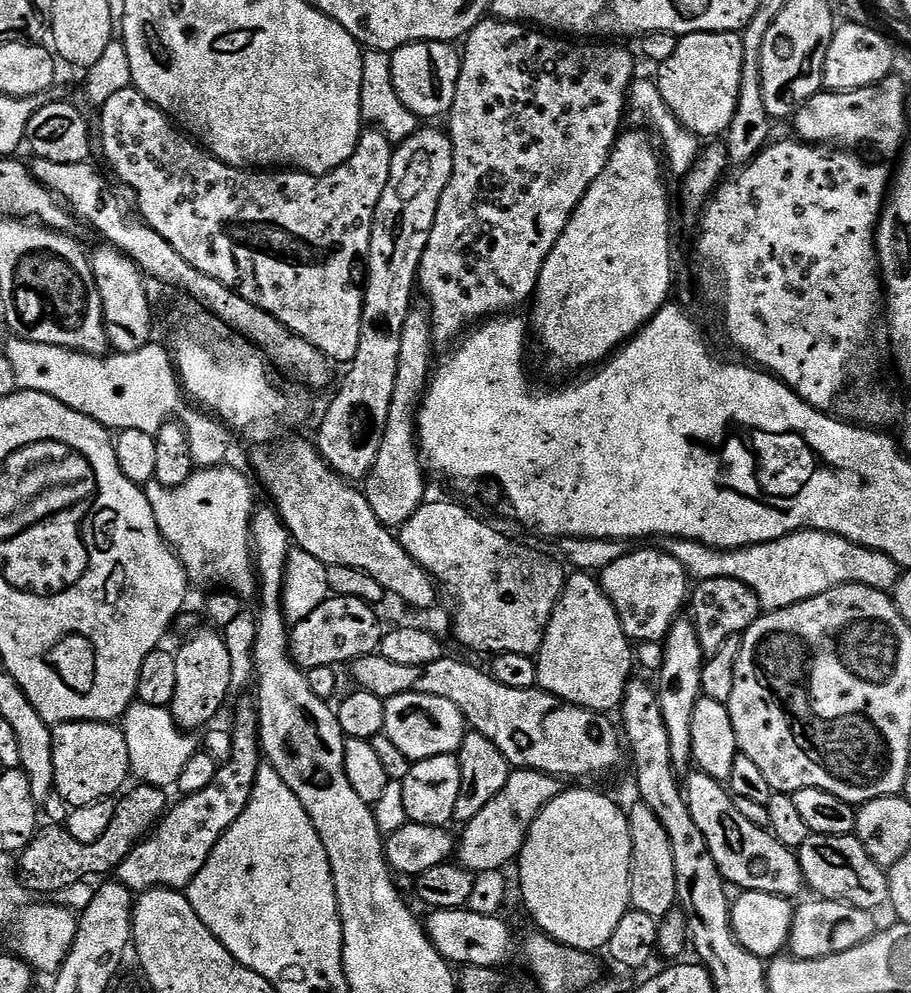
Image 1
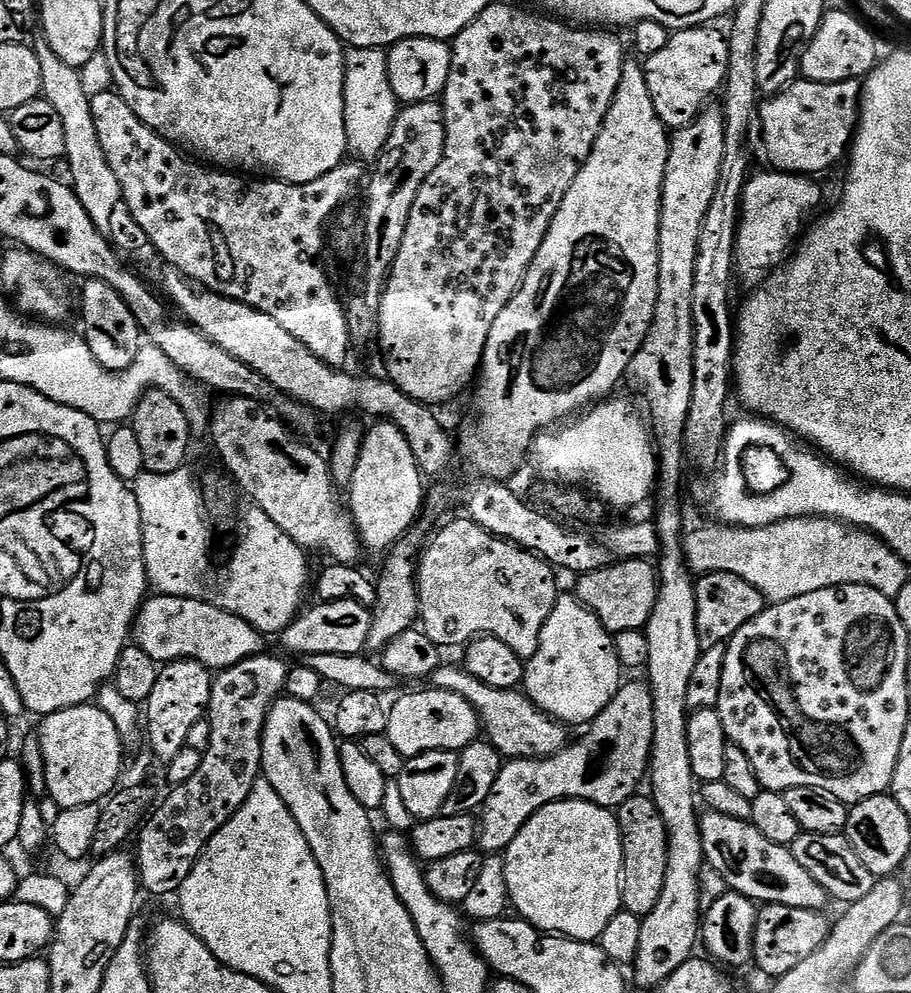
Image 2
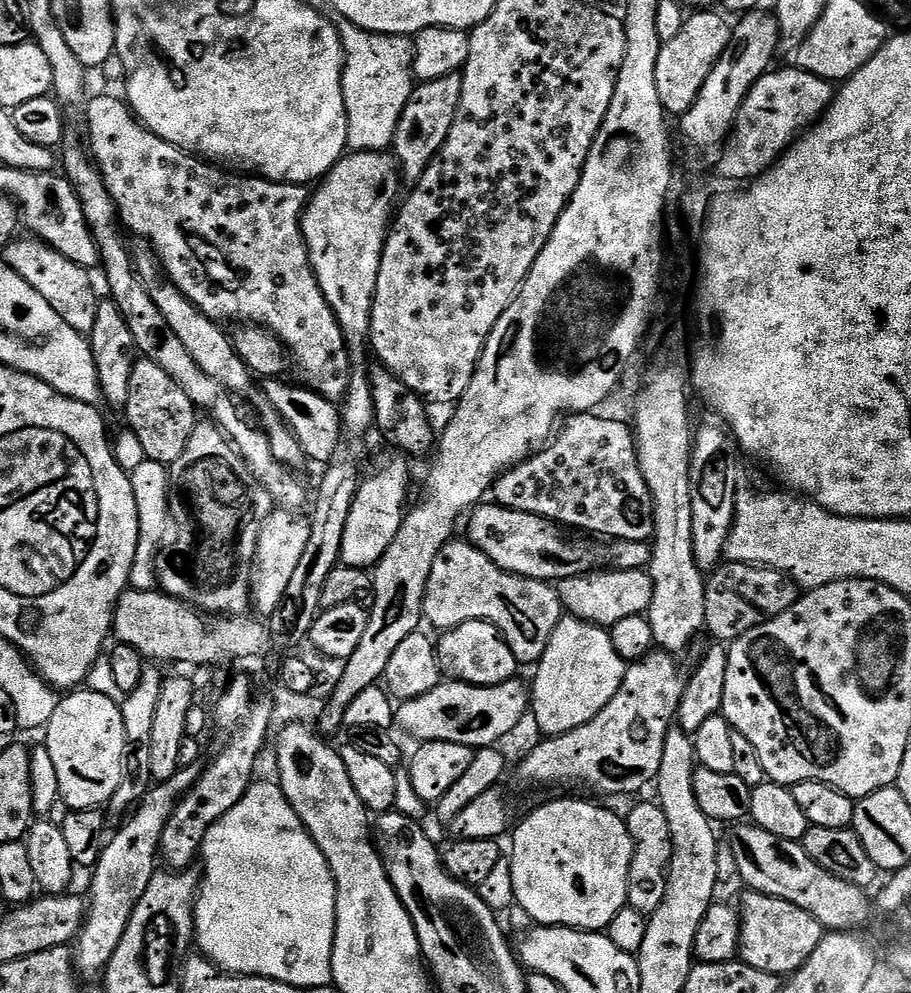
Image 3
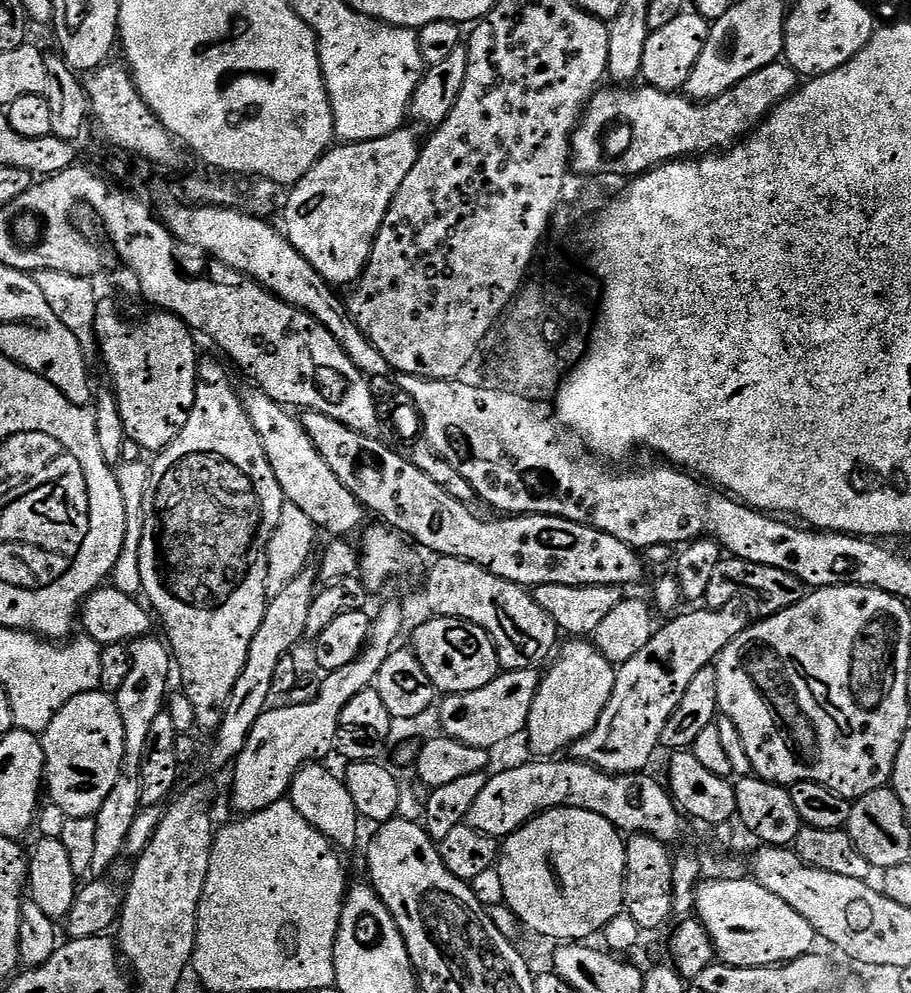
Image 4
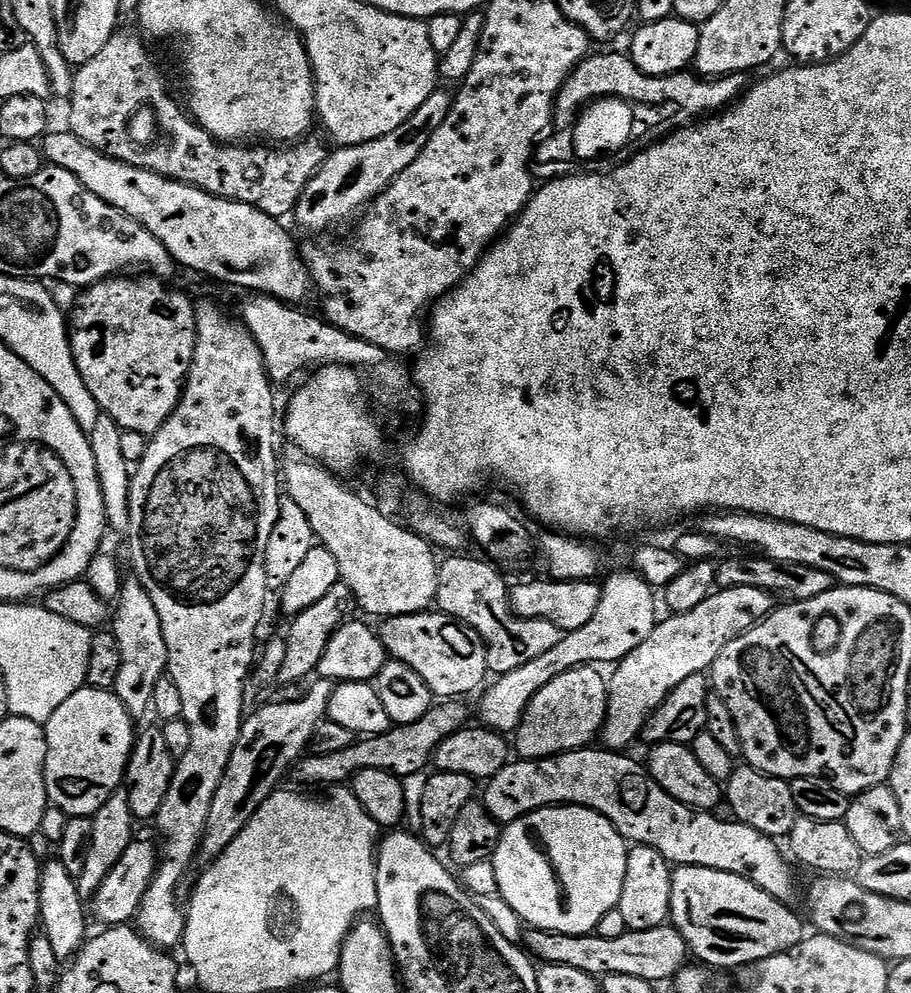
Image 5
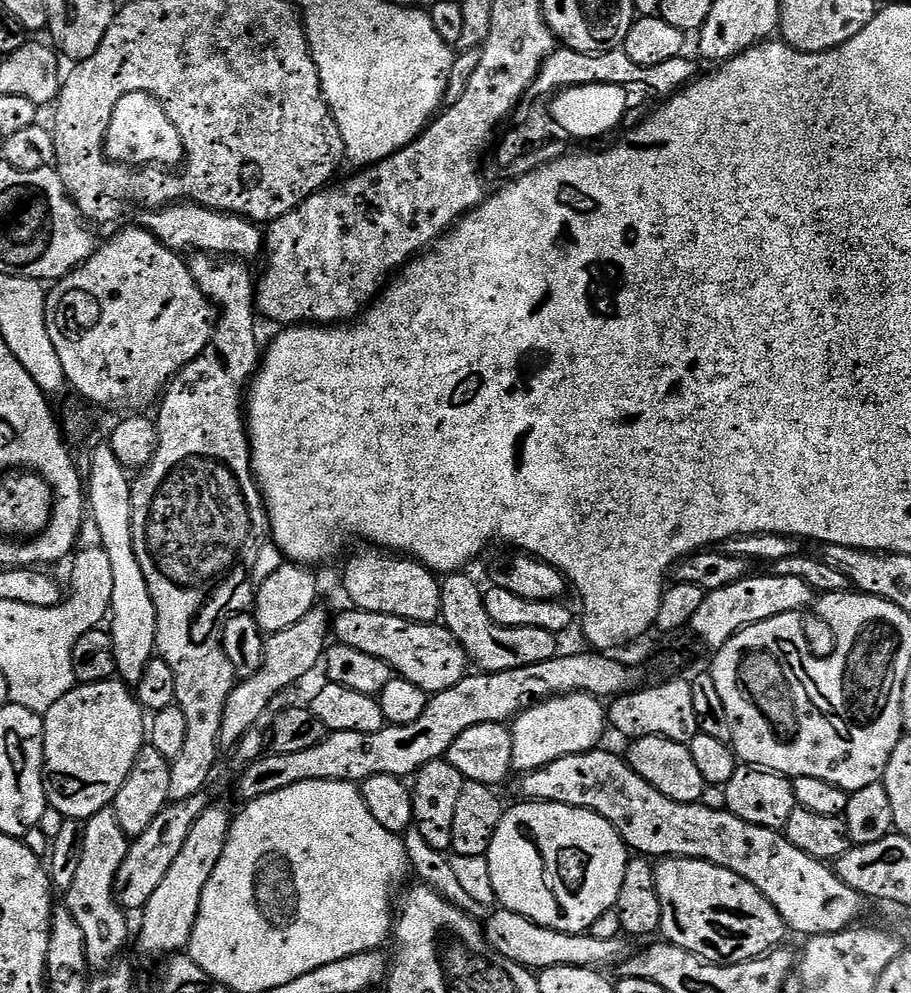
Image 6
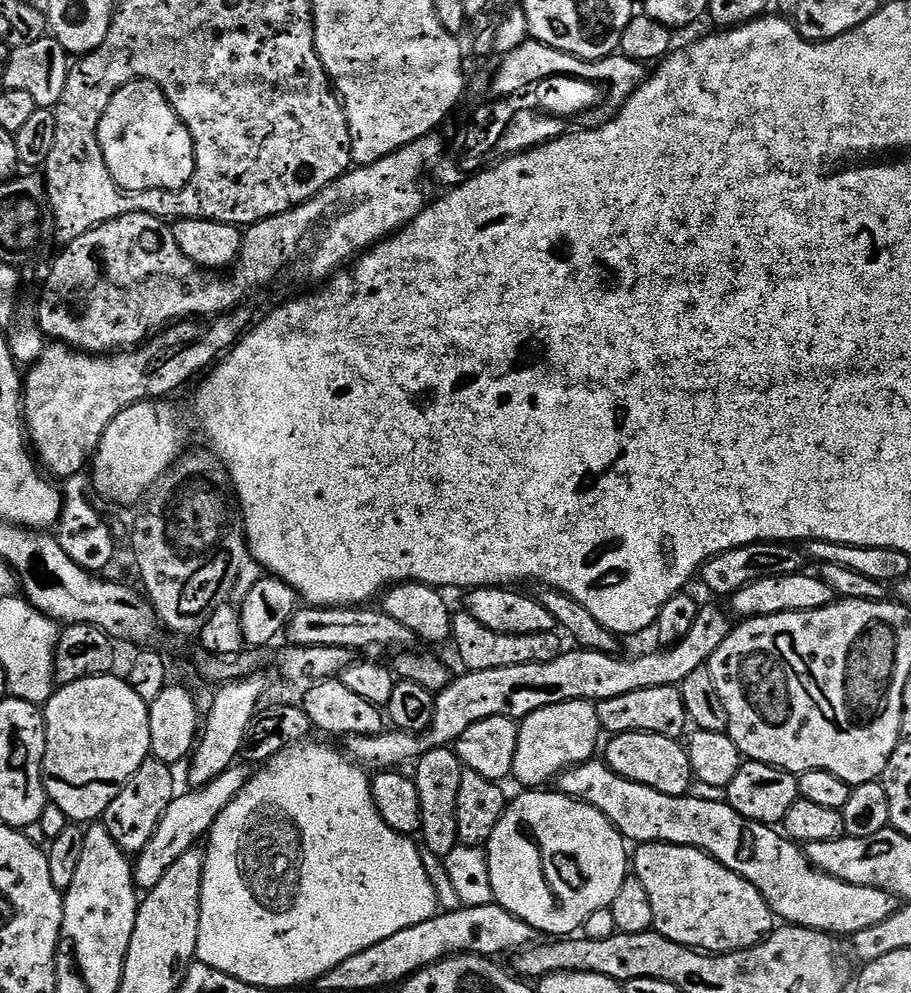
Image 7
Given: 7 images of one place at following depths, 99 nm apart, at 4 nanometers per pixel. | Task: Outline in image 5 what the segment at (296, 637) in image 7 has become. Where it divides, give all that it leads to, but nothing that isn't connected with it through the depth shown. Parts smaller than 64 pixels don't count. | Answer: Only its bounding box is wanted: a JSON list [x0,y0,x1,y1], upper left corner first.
[379,610,488,698]

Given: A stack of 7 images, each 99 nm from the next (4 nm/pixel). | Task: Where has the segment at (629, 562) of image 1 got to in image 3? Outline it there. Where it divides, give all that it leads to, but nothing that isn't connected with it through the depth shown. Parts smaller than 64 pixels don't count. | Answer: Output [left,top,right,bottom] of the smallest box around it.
[555,569,652,630]

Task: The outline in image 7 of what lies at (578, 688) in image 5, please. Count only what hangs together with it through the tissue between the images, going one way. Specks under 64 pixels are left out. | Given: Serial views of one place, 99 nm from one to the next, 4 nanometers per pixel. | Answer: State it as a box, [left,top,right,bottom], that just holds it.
[512,700,602,790]

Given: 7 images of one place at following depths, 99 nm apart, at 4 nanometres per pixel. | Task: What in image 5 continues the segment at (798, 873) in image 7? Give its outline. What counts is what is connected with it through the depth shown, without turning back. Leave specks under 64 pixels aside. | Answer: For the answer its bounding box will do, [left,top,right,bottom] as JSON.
[482,746,797,906]

